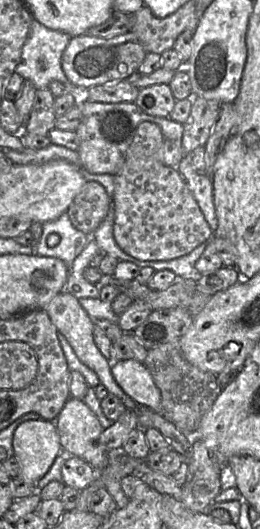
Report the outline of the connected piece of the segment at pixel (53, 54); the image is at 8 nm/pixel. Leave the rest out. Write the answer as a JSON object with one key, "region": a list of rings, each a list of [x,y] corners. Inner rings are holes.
{"region":[[[33,18],[16,72],[31,81],[37,90],[46,89],[51,82],[59,81],[65,85],[66,92],[81,95],[87,89],[74,86],[62,68],[62,56],[71,38],[64,32],[45,27]]]}

